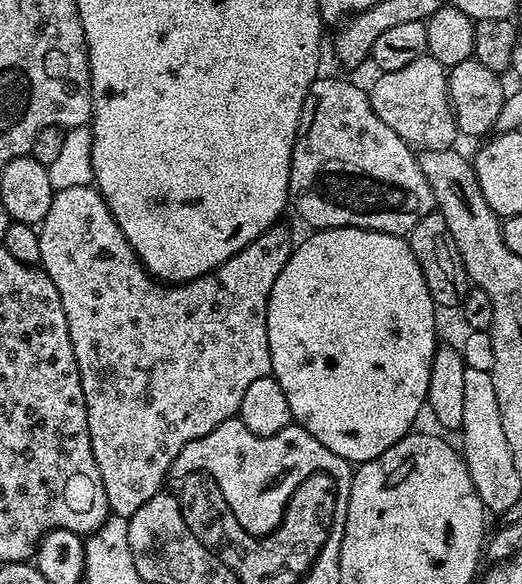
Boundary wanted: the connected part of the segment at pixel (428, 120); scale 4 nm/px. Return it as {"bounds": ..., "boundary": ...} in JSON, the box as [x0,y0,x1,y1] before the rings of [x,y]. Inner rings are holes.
{"bounds":[370,55,458,151],"boundary":[[[422,55],[402,70],[380,72],[370,87],[374,114],[386,122],[410,146],[438,151],[451,149],[458,140],[456,116],[452,113],[452,99],[448,96],[448,72],[433,56]]]}

